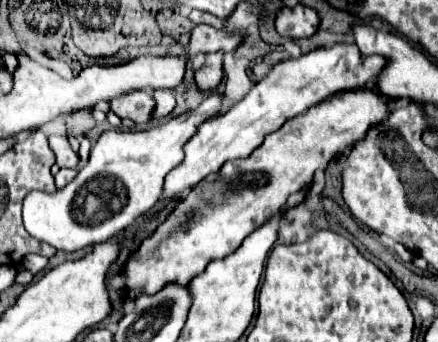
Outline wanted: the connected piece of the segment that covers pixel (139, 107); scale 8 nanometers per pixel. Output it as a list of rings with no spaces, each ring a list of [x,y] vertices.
[[[142,91],[126,93],[124,97],[116,97],[116,101],[108,101],[110,111],[114,111],[118,117],[130,117],[136,123],[150,121],[150,113],[154,109],[154,99],[148,97]]]

